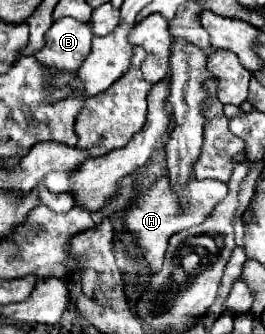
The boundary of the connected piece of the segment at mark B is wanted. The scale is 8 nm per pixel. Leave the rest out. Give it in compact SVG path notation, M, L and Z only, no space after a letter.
M73 18L57 20L49 32L45 48L35 54L39 64L45 64L49 72L77 70L91 50L91 26Z

